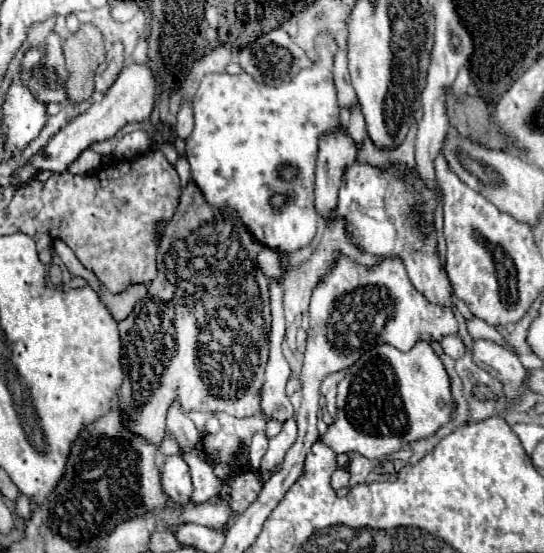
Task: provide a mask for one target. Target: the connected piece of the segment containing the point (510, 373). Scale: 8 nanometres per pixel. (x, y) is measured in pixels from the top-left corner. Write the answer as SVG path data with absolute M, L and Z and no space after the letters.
M474 340L472 360L476 366L498 378L504 388L508 388L508 392L522 392L526 370L520 364L518 356L508 348L490 340Z

